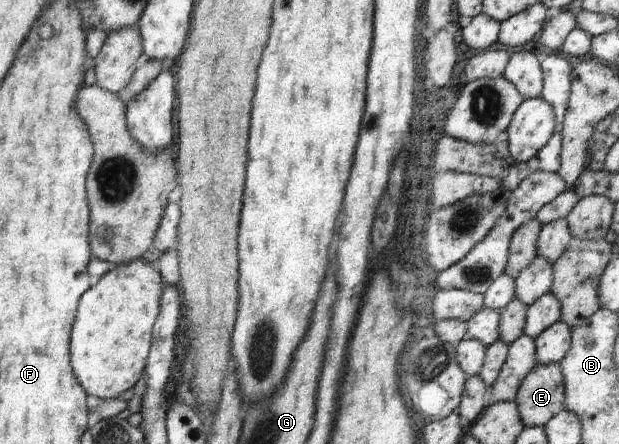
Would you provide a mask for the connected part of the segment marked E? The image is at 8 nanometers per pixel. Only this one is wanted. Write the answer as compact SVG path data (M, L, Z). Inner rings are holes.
M537 364L523 380L514 402L524 427L547 425L553 416L566 409L560 364Z

